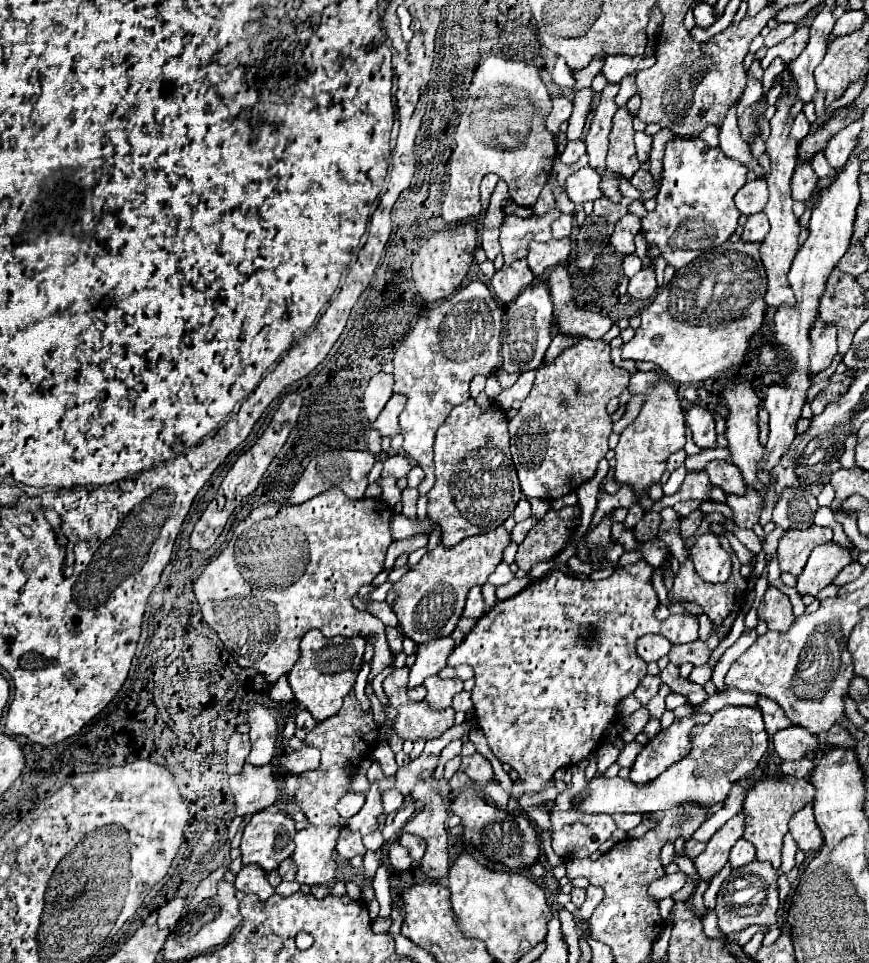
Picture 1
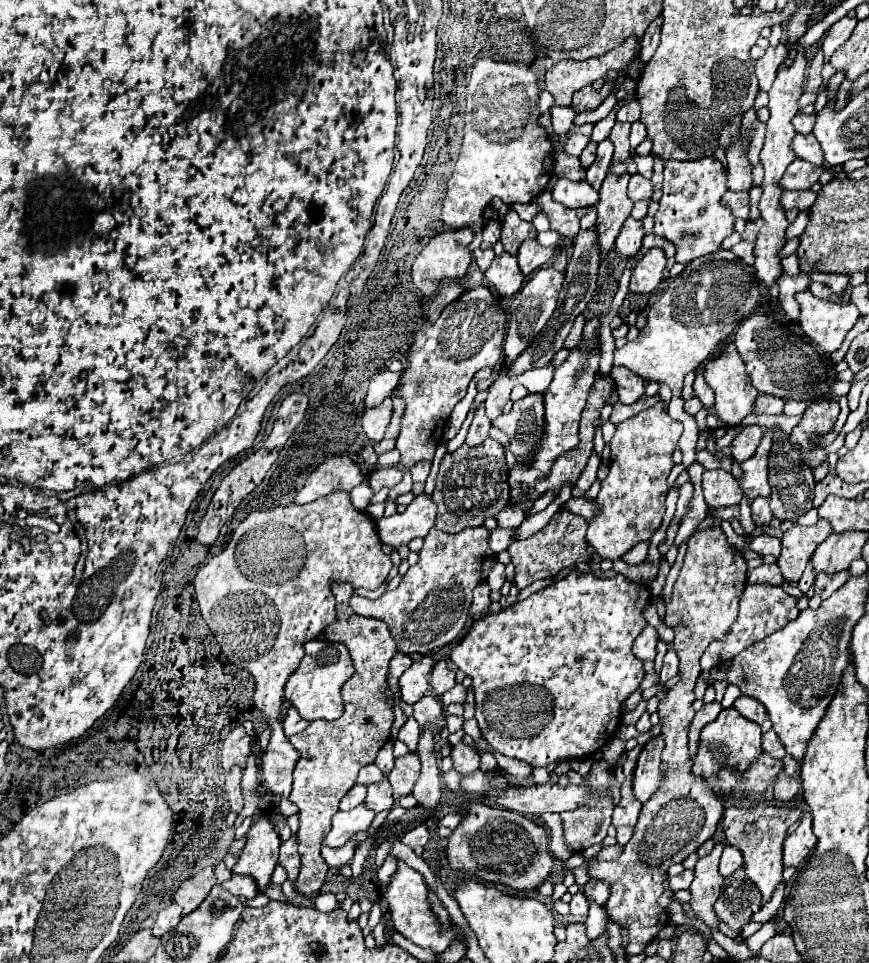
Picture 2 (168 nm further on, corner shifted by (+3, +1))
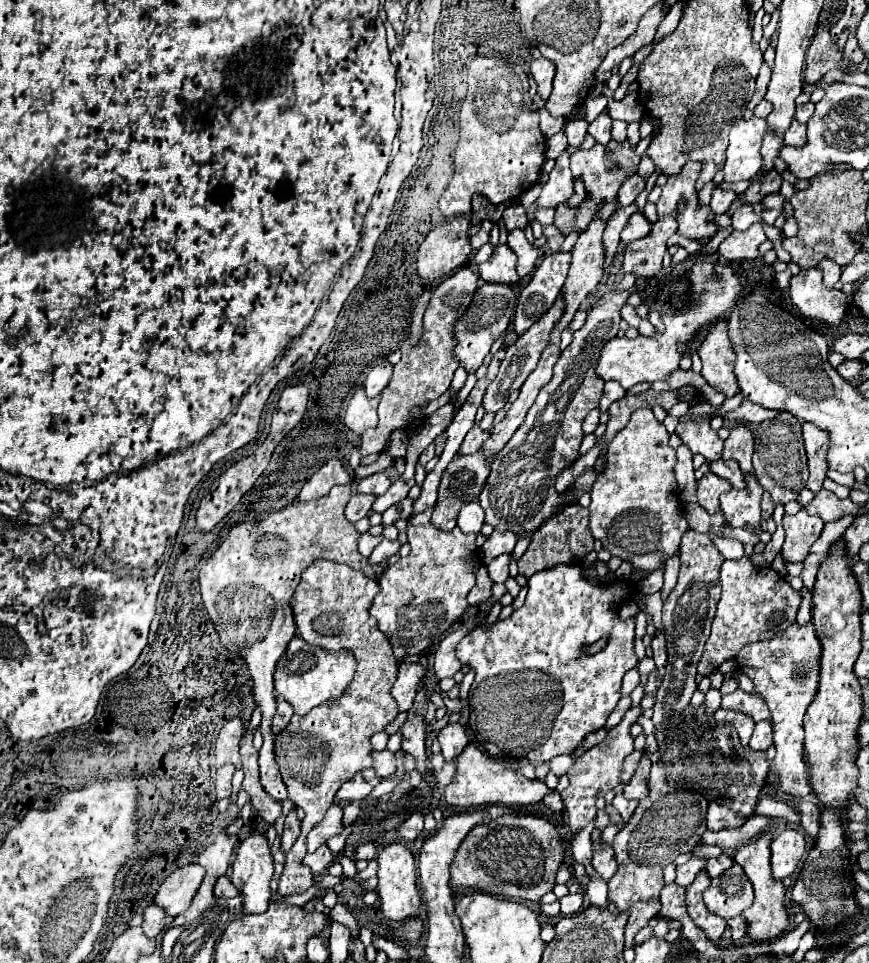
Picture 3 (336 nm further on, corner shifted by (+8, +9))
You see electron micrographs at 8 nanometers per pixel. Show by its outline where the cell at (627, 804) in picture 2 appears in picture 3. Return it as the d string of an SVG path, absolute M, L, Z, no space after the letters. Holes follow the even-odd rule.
M617 794L617 796L613 798L613 806L615 806L615 808L617 808L617 812L621 814L623 822L627 822L627 820L631 818L633 810L637 808L637 800L627 800L623 794Z

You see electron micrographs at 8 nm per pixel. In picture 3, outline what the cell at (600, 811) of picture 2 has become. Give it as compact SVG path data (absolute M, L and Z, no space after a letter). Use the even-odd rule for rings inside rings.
M631 706L627 710L627 714L623 716L623 720L613 730L607 732L607 738L601 744L597 744L595 748L591 748L589 752L585 752L581 758L577 758L575 764L569 768L569 772L567 772L569 786L561 792L561 798L565 802L567 822L569 822L569 826L573 830L585 828L587 822L595 820L595 814L597 814L595 802L597 802L597 798L605 796L605 792L613 790L619 784L619 774L621 774L623 758L633 752L633 736L629 732L629 728L637 722L637 718L641 714L643 714L641 706Z

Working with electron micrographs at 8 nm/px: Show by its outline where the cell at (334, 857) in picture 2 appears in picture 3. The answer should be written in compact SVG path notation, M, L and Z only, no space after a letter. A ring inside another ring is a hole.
M321 846L319 850L315 850L313 854L307 854L303 858L303 864L309 866L313 870L313 876L319 876L323 874L323 870L333 862L333 856L331 856L331 850L327 846Z

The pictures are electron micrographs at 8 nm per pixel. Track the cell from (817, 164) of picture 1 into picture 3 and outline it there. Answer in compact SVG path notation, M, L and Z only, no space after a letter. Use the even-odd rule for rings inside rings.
M793 118L793 120L791 120L791 126L789 126L789 128L785 130L785 134L783 134L783 142L785 142L787 146L805 146L805 144L807 144L805 130L807 130L807 126L799 124L799 122Z

